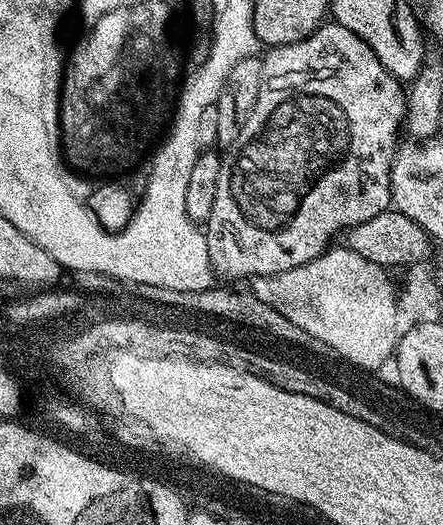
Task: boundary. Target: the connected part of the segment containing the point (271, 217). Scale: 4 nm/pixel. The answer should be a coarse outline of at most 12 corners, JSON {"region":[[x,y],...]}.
{"region":[[345,25],[262,56],[205,224],[285,273],[391,202],[402,82]]}

